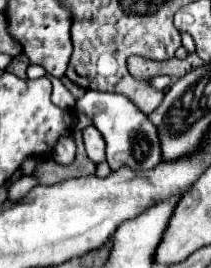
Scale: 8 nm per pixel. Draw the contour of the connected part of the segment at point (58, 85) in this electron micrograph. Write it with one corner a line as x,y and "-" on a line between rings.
46,73
45,76
47,76
52,83
51,101
60,108
74,108
76,101
70,91
62,84
61,80
49,73

